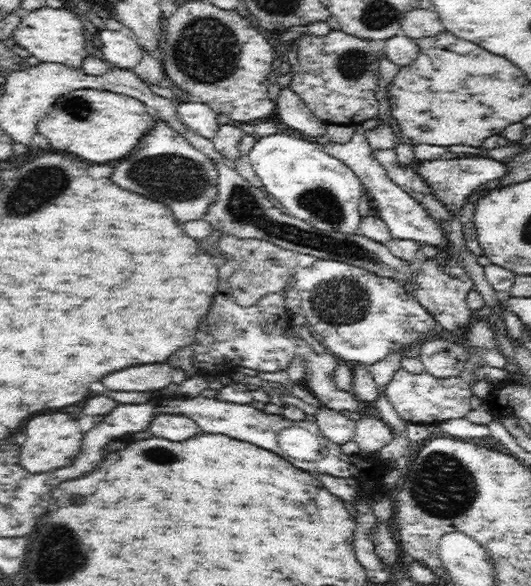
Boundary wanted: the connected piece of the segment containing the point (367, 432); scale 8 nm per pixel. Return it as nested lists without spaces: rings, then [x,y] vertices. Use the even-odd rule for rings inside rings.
[[[364,416],[356,424],[354,442],[362,458],[370,458],[392,440],[392,431],[386,423],[372,416]]]

